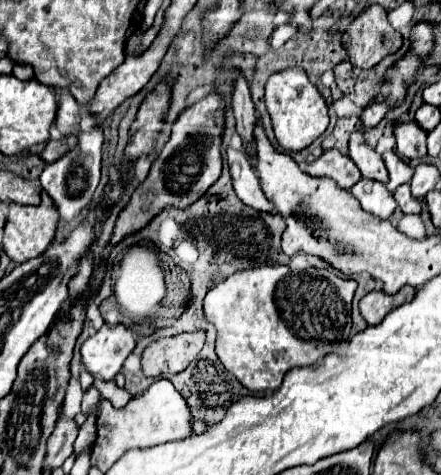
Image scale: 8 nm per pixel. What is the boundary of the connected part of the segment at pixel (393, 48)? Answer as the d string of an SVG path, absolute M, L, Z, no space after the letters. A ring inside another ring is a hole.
M369 6L365 12L361 12L343 32L341 36L341 44L347 48L347 56L349 62L353 66L359 66L363 70L369 70L373 66L377 66L385 56L395 54L401 46L403 46L403 36L401 32L397 32L389 20L387 20L387 10L381 6Z

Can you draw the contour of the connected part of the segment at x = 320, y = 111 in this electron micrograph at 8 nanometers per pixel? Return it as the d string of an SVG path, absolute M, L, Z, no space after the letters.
M285 68L275 72L265 84L265 104L271 116L273 132L281 148L287 152L301 152L307 148L315 138L319 138L329 124L327 104L321 98L319 90L309 82L307 74L299 68Z

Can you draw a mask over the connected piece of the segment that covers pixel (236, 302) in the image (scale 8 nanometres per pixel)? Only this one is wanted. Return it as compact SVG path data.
M257 266L231 274L215 288L211 288L203 300L205 320L211 322L217 330L215 352L221 364L249 392L277 390L287 370L315 364L349 338L351 302L355 288L357 284L353 280L341 278L335 272L323 268L297 272L289 266Z

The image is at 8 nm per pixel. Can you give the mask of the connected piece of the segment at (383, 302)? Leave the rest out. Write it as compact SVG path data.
M411 286L399 290L397 294L385 294L385 292L369 292L361 304L359 304L359 310L361 310L361 316L365 318L365 322L369 326L375 326L379 324L391 310L395 310L397 306L405 304L405 302L411 302L413 300L413 294L415 290Z

